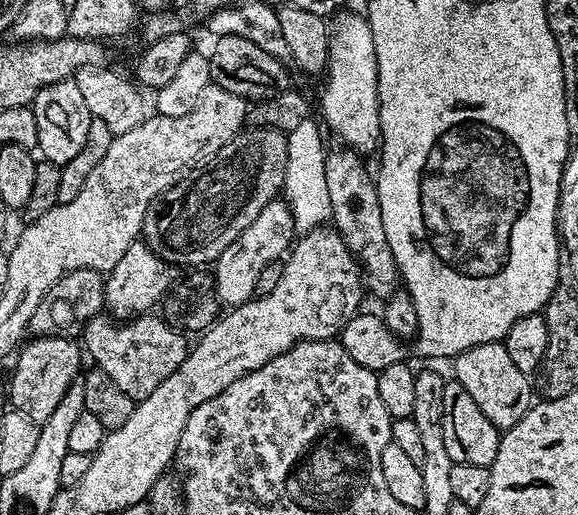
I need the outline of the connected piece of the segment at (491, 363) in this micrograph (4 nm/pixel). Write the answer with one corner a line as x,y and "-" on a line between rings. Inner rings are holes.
504,342
475,345
463,353
454,355
452,378
475,397
475,405
483,409
487,421
504,433
518,423
529,412
535,402
535,387
530,376
523,374
511,361
-
534,395
534,396
533,396

